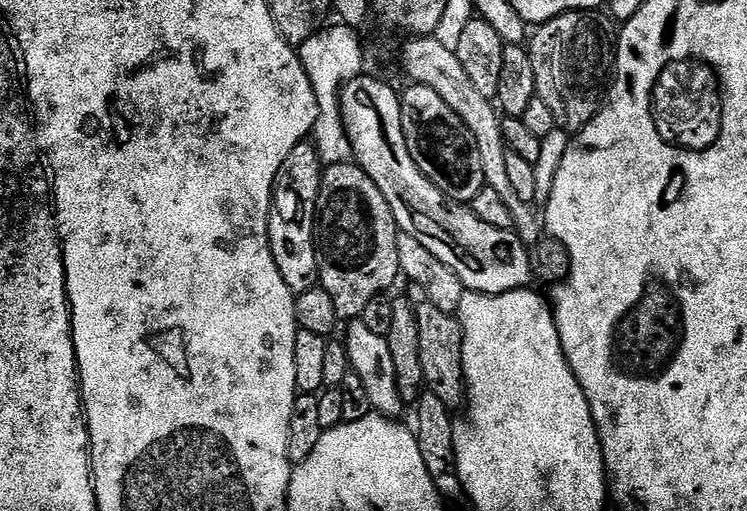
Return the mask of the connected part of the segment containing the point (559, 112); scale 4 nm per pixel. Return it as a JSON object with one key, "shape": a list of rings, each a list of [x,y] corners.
{"shape":[[[592,10],[563,12],[561,16],[555,16],[554,19],[539,25],[531,33],[530,43],[527,45],[530,62],[534,62],[536,95],[542,102],[546,102],[546,107],[553,112],[557,129],[569,134],[582,131],[599,114],[614,76],[617,37],[614,35],[614,28],[612,32],[613,25],[607,19],[604,21],[596,15],[600,14]]]}

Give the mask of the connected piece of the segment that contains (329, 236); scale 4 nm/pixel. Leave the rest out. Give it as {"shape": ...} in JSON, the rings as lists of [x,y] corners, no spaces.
{"shape":[[[329,164],[320,173],[320,193],[316,199],[316,261],[320,271],[319,287],[334,298],[334,310],[338,310],[341,322],[351,322],[370,306],[370,302],[383,297],[396,279],[401,279],[398,262],[398,238],[400,232],[390,210],[390,202],[378,190],[376,183],[360,169],[359,164]]]}

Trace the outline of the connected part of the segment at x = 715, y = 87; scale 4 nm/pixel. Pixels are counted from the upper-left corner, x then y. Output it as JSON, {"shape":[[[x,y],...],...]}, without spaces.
{"shape":[[[696,52],[689,56],[676,56],[676,60],[664,60],[664,64],[660,64],[658,79],[652,80],[648,93],[648,120],[652,120],[656,140],[660,140],[664,148],[672,148],[672,152],[680,152],[684,156],[705,156],[710,148],[720,144],[720,136],[724,136],[724,112],[728,109],[730,97],[728,88],[724,88],[724,76],[720,76],[712,60],[696,56]]]}

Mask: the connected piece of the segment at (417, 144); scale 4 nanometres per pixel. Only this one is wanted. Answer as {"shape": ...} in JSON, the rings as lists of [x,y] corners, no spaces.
{"shape":[[[412,84],[400,96],[400,117],[402,118],[402,134],[406,138],[406,146],[410,150],[410,158],[426,174],[438,190],[450,200],[465,206],[471,205],[472,199],[483,188],[484,175],[482,161],[478,159],[478,146],[466,130],[466,122],[442,102],[442,97],[430,86]]]}

